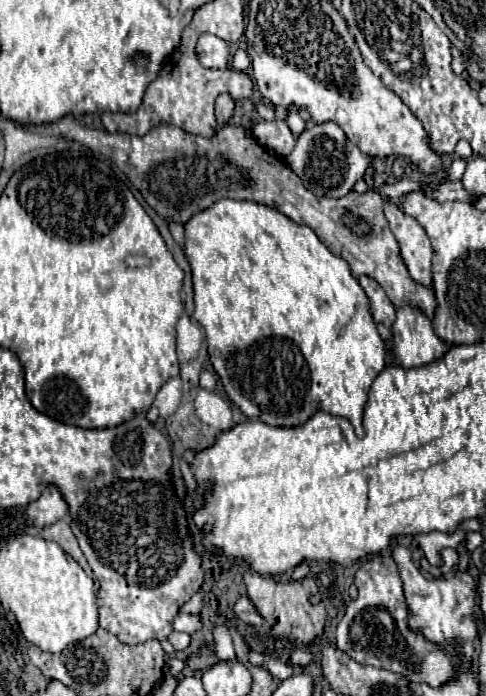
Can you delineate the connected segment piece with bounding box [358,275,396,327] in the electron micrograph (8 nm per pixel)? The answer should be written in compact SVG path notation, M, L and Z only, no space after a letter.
M366 275L358 277L358 281L360 281L362 289L366 291L366 295L368 295L368 299L370 299L372 319L374 319L376 323L382 323L384 327L392 327L392 323L394 323L394 319L396 319L396 309L392 307L392 303L390 303L390 299L386 297L384 289L382 289L374 279L370 279L370 277L366 277Z

